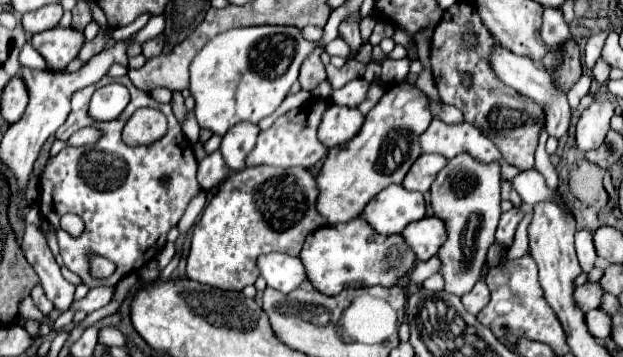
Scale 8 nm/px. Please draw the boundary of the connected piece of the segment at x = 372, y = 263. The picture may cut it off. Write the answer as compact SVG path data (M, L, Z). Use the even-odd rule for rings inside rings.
M363 218L315 230L315 234L307 236L299 258L307 270L307 280L327 296L335 296L345 288L391 288L399 284L415 268L417 262L415 254L411 254L411 246L403 242L401 234L375 234L375 230L371 230Z

